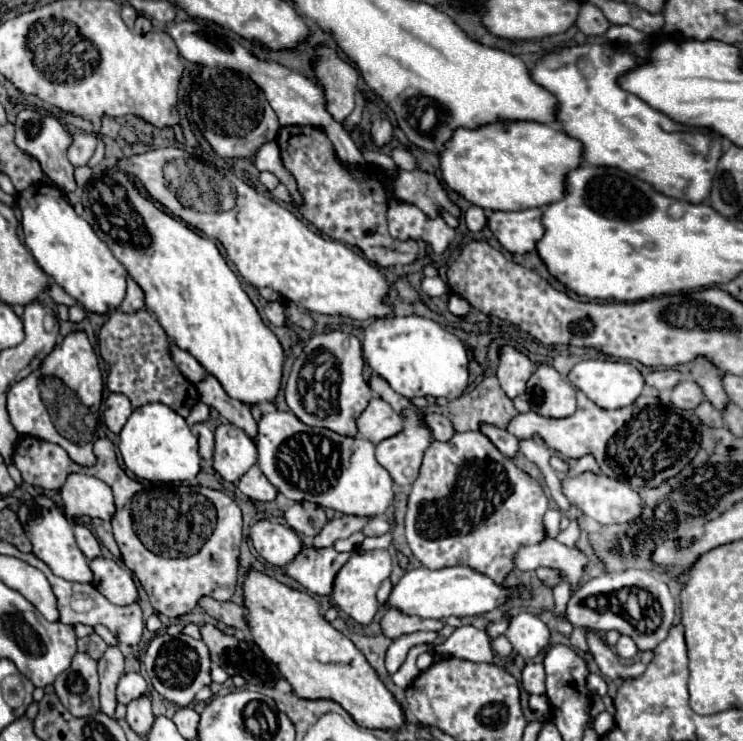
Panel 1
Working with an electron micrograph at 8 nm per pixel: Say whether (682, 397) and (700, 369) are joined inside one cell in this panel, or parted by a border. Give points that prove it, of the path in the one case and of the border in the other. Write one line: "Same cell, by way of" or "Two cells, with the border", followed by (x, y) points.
Two cells, with the border (686, 377), (688, 379), (693, 380), (693, 382), (696, 382), (696, 385), (699, 385), (700, 389), (703, 389), (703, 394), (706, 399)

